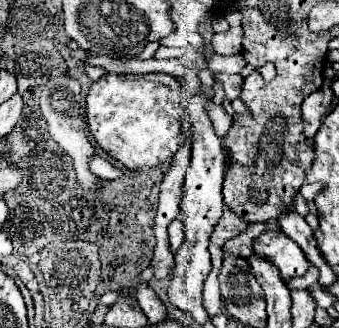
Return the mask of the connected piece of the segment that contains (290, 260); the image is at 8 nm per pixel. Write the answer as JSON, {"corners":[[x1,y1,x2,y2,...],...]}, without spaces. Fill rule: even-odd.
{"corners":[[264,230,254,240,254,254,270,260,282,274,284,280,302,276,308,270,308,260,300,246,286,238,282,230]]}

